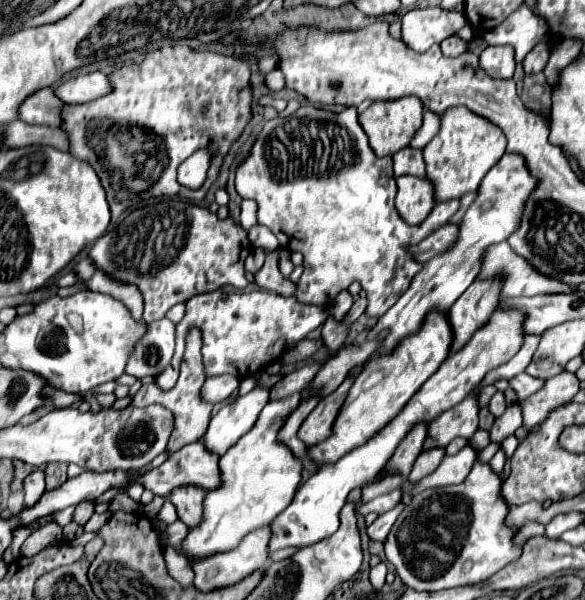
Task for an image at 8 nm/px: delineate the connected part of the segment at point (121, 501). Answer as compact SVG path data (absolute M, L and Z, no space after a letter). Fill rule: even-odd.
M121 493L121 495L117 495L113 501L111 501L111 505L109 505L109 511L111 513L115 513L115 511L135 511L137 509L137 503L127 495L127 493Z

